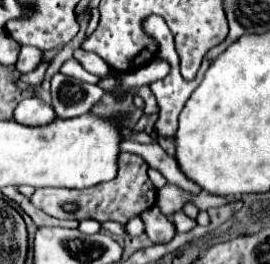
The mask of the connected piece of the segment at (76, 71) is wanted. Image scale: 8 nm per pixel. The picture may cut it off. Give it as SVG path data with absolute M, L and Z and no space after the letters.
M68 59L62 67L60 67L60 73L68 75L68 77L74 77L74 79L80 79L80 81L86 81L86 83L94 83L98 85L104 77L98 77L98 75L92 75L92 73L86 73L80 63L76 59Z

